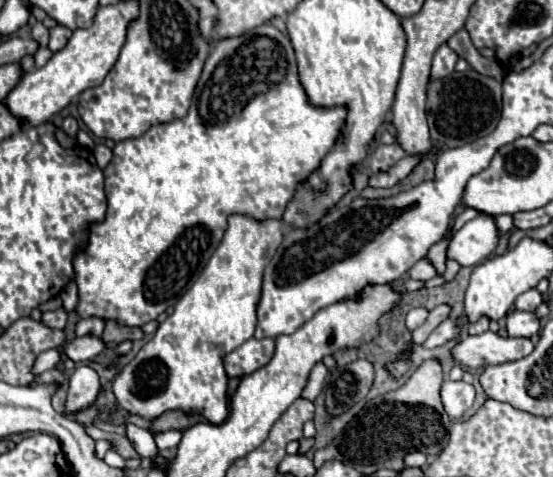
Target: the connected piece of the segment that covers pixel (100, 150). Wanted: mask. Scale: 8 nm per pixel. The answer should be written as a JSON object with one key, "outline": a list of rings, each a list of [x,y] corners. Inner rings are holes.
{"outline":[[[101,144],[101,146],[95,146],[93,154],[95,154],[95,158],[97,158],[97,164],[99,164],[101,168],[105,168],[105,166],[109,164],[109,160],[111,160],[111,148],[107,148],[105,144]]]}

